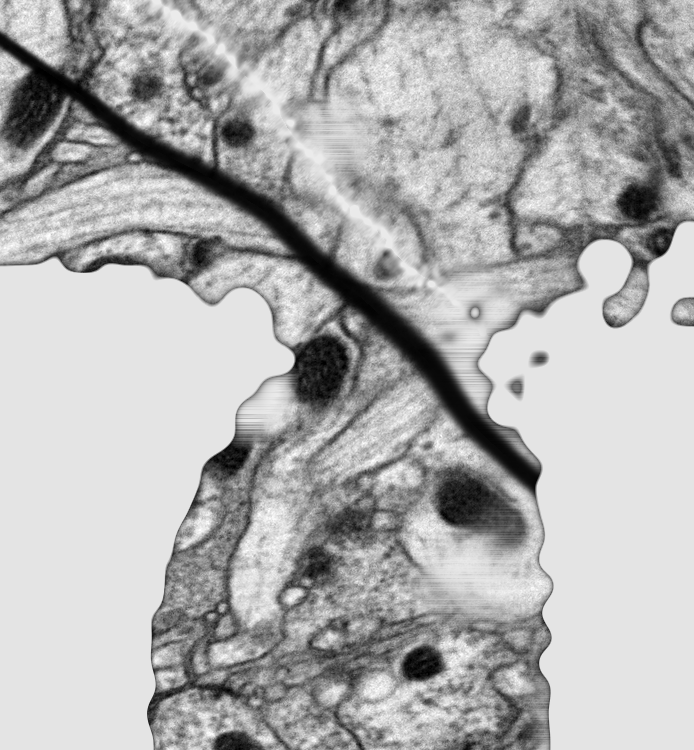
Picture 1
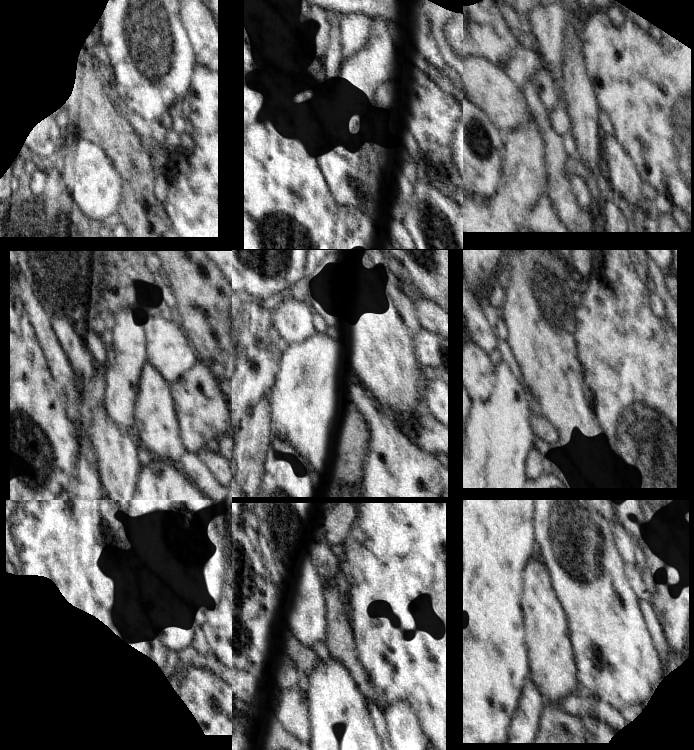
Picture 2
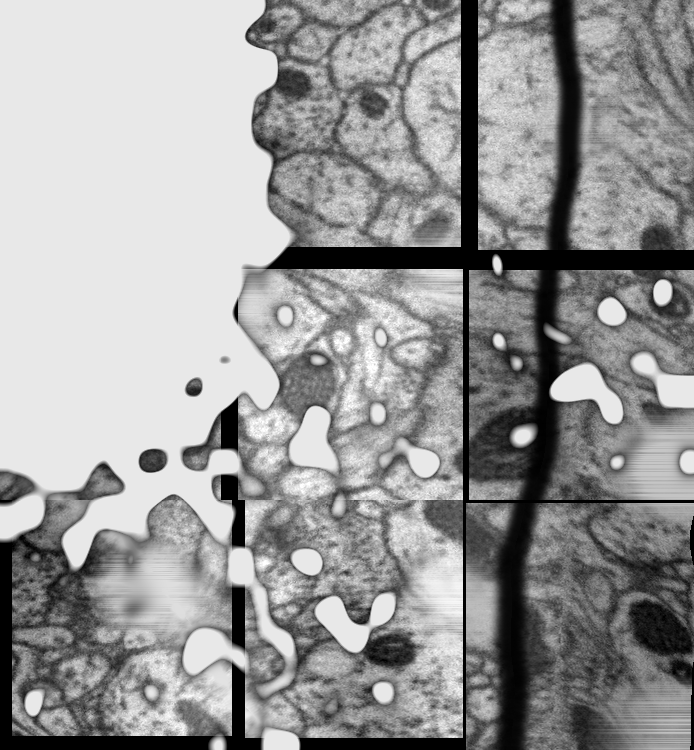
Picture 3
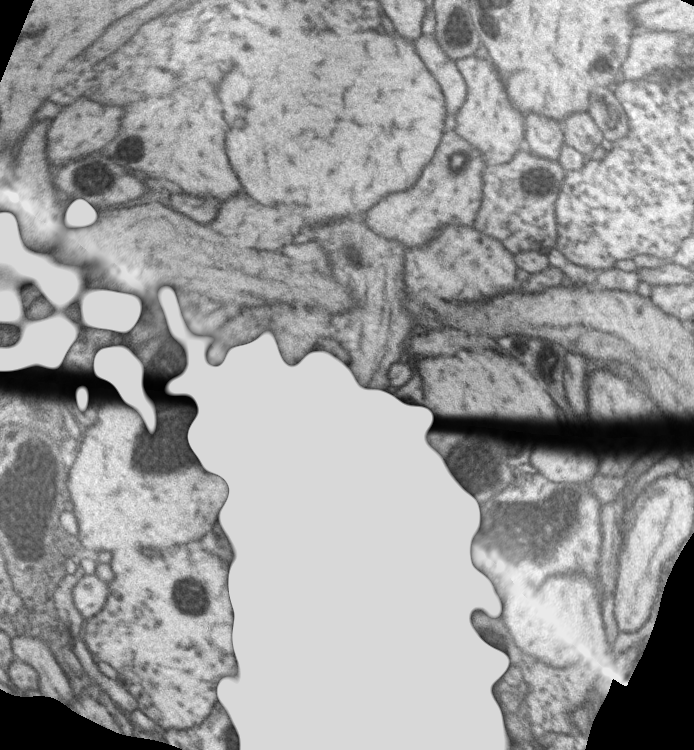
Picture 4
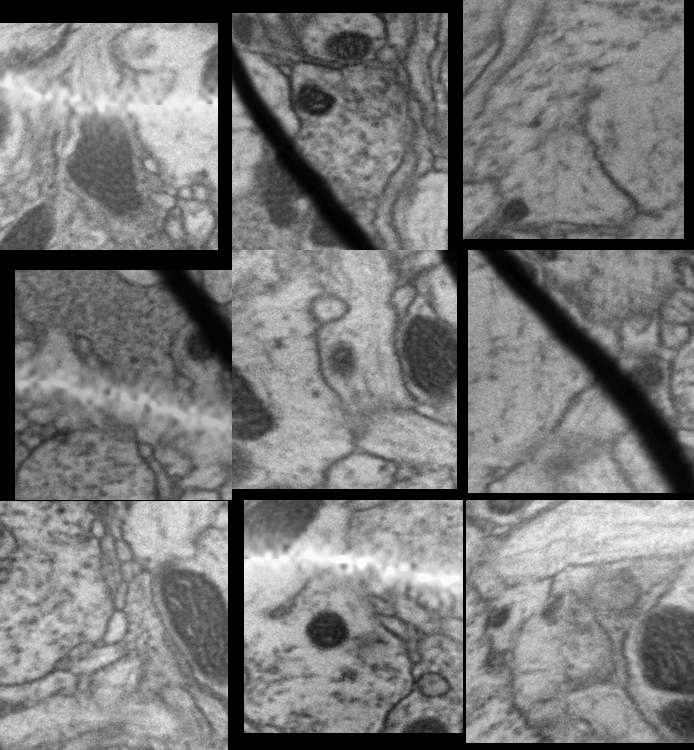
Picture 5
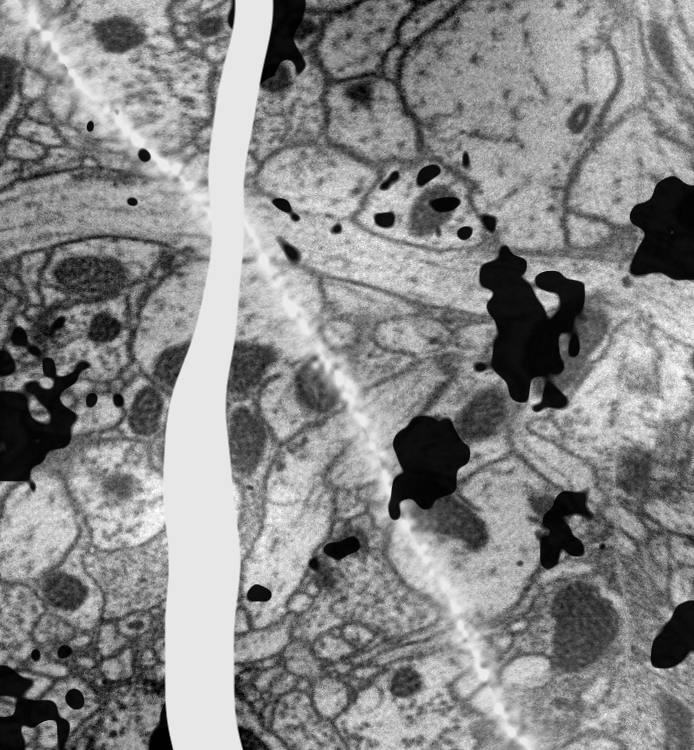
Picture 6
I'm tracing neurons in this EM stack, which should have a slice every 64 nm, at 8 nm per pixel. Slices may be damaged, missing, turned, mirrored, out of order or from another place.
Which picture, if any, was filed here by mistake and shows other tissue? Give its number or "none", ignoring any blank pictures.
2

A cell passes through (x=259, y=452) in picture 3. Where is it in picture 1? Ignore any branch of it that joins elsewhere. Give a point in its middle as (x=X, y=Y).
(x=284, y=509)

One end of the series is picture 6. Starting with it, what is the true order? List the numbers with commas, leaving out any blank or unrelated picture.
6, 1, 3, 4, 5

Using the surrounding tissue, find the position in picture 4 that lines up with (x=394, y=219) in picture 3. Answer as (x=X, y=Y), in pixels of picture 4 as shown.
(x=390, y=257)

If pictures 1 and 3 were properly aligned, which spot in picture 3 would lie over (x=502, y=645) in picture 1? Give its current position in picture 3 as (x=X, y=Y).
(x=471, y=665)

